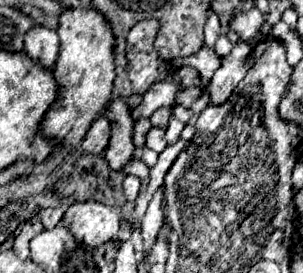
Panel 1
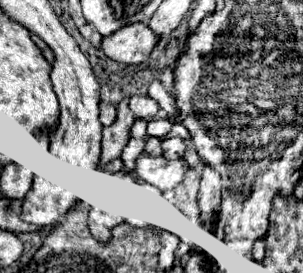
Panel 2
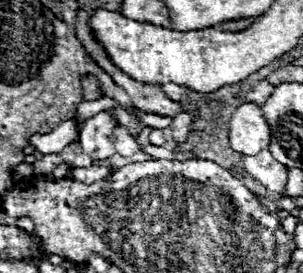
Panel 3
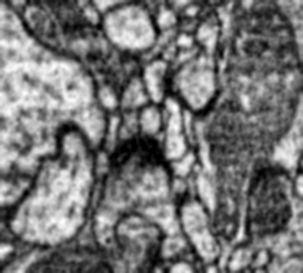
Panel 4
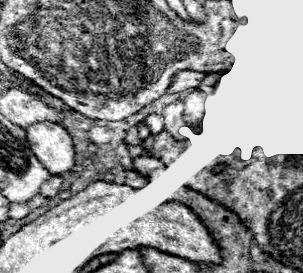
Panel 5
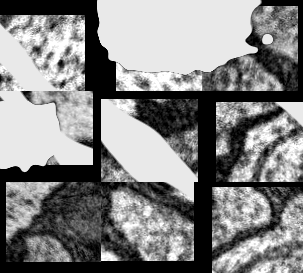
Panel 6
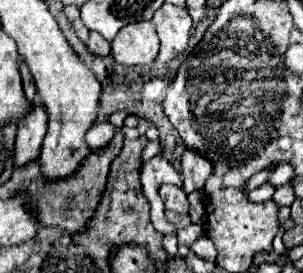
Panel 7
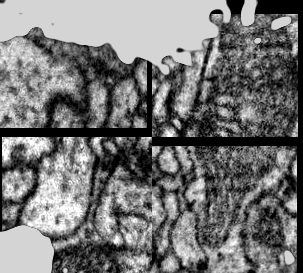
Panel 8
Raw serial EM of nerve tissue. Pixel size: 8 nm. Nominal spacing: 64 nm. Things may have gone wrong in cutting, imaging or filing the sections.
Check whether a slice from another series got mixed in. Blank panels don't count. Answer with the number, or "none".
6

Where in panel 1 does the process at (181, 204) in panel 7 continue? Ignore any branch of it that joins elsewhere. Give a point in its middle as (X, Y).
(162, 94)

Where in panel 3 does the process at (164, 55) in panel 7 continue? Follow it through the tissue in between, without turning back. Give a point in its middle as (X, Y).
(272, 174)

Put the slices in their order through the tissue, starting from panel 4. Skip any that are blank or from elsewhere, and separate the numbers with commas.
4, 8, 1, 2, 3, 5, 7

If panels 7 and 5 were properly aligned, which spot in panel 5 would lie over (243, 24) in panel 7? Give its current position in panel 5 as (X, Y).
(25, 39)

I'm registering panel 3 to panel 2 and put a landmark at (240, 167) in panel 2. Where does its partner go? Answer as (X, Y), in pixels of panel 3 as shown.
(92, 206)

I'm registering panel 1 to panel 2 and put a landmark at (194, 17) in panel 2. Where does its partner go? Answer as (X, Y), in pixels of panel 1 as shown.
(144, 252)

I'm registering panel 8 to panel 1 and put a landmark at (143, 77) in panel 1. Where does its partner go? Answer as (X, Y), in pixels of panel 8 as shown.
(118, 188)

